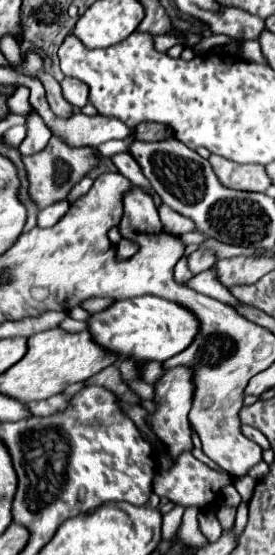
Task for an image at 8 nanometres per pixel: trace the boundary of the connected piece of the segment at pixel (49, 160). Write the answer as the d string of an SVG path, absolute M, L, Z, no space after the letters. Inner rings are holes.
M51 136L49 144L37 152L37 154L31 154L31 156L25 156L23 158L25 162L25 168L27 168L27 176L29 176L29 192L31 192L31 198L41 206L49 206L57 200L63 200L67 198L67 192L81 180L85 178L91 170L95 170L101 162L101 156L97 152L97 148L89 148L89 146L83 146L83 148L73 148L69 146L65 140L61 140L59 136Z

